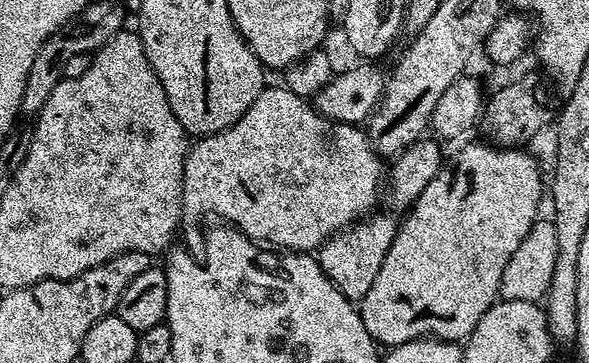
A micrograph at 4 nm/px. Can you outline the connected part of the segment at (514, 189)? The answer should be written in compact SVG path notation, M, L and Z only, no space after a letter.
M473 141L470 145L465 145L450 161L448 158L435 175L435 179L431 179L431 183L427 183L427 187L423 187L421 194L404 214L405 221L403 217L398 224L395 239L383 259L383 267L379 267L379 275L375 275L375 283L371 283L371 291L367 291L367 295L359 303L363 327L367 327L367 331L373 336L378 346L402 345L415 340L416 337L437 337L440 341L464 342L465 338L469 336L469 332L475 327L475 323L479 323L479 319L483 319L485 312L499 299L503 267L507 267L507 259L511 259L511 255L515 255L515 247L519 247L519 243L523 243L527 231L539 219L537 204L541 201L541 169L537 166L536 159L531 154L525 153L529 151L524 148L498 147L482 141Z

